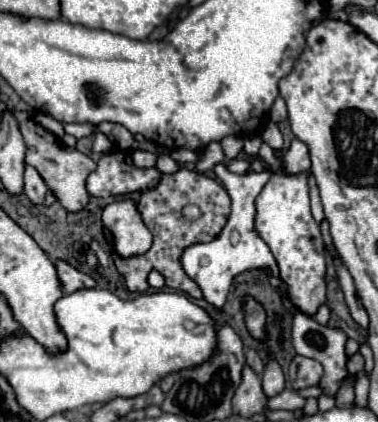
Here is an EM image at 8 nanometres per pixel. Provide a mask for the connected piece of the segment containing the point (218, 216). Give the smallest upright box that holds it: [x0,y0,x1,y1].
[114,170,230,298]

